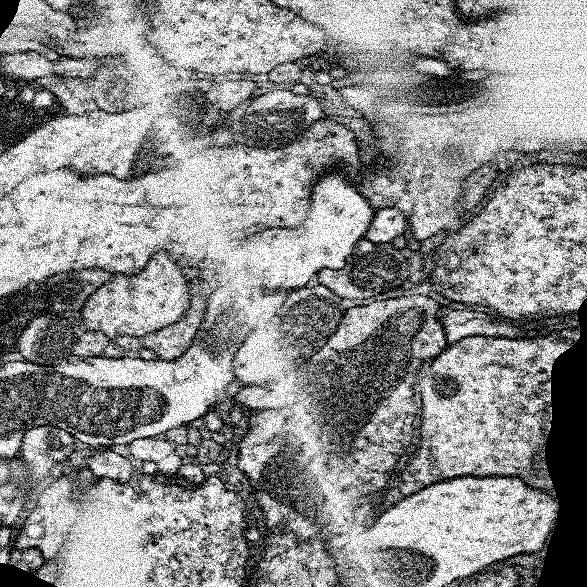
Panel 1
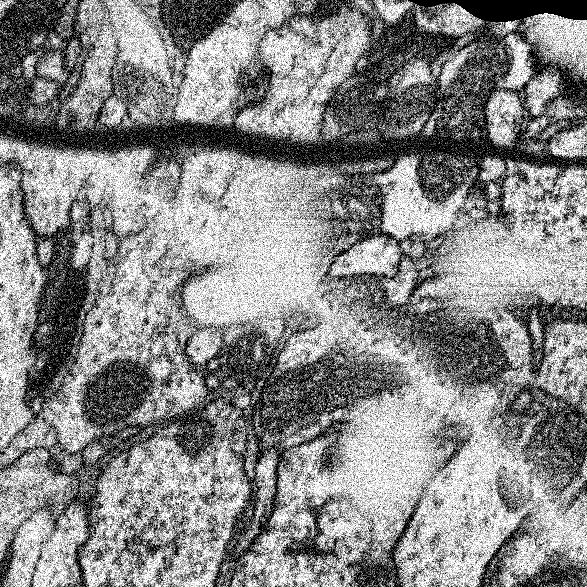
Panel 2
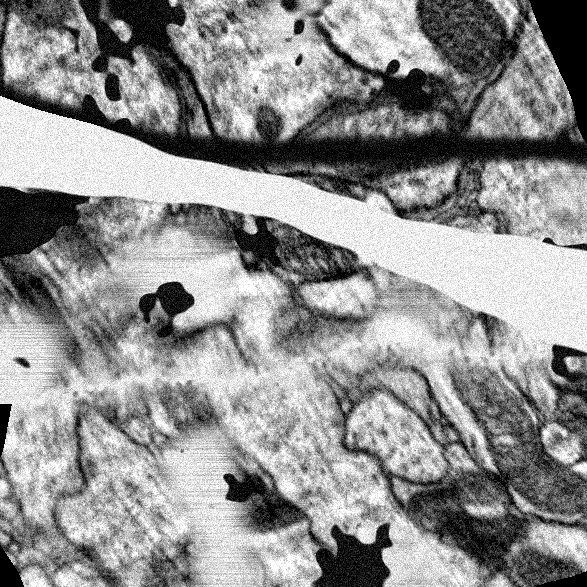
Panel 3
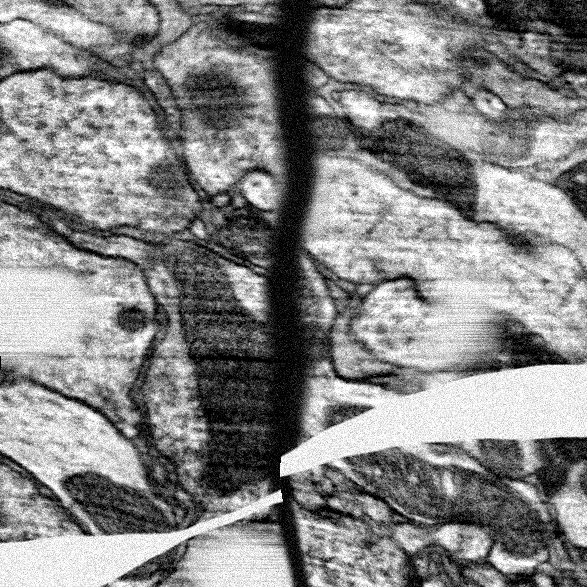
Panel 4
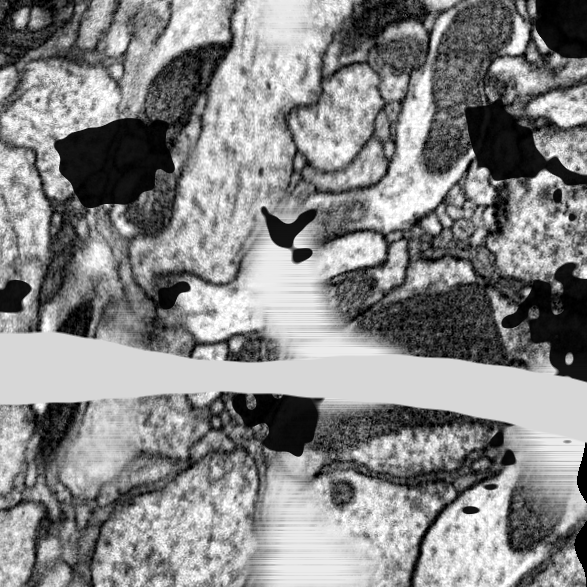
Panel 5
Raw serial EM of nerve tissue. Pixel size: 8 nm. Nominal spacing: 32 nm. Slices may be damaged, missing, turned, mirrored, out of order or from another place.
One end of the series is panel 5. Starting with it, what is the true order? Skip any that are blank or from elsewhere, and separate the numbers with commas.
5, 1, 3, 4, 2

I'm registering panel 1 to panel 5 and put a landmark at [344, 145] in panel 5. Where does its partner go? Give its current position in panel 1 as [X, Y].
[162, 313]

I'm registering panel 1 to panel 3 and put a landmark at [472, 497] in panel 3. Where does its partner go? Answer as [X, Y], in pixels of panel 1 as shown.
[48, 330]

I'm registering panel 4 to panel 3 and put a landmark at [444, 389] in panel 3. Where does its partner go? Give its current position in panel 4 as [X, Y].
[359, 396]

